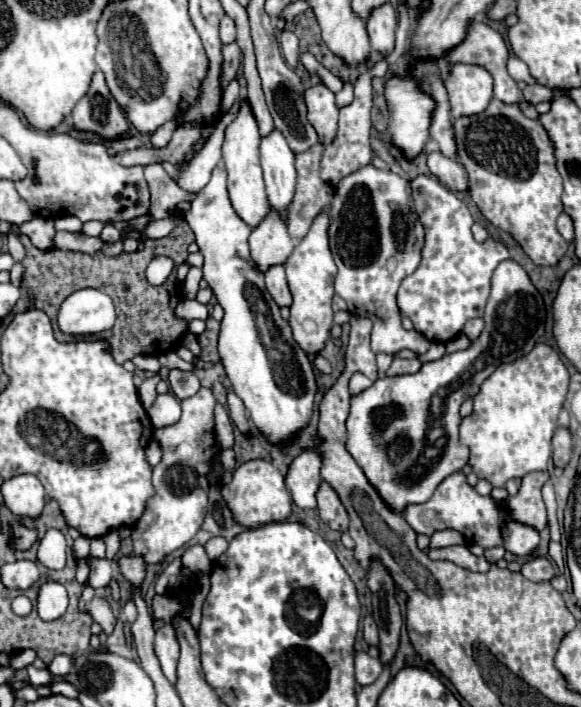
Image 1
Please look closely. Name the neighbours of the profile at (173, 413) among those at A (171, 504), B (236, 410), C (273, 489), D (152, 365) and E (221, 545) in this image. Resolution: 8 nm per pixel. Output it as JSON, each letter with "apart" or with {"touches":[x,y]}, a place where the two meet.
{"A":{"touches":[174,422]},"B":"apart","C":"apart","D":"apart","E":"apart"}

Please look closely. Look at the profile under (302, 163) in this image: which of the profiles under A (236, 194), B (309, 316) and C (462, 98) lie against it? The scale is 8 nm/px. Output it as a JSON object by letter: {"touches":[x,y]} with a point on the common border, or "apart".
{"A":"apart","B":{"touches":[311,224]},"C":"apart"}

